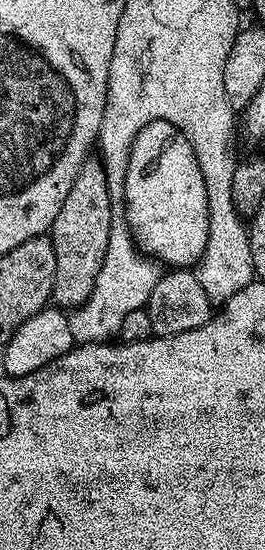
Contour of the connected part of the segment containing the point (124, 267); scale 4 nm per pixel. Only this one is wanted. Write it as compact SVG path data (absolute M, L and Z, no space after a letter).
M112 219L107 253L101 262L101 270L97 270L97 282L89 298L67 318L76 342L98 344L108 338L118 337L122 320L132 310L146 308L149 294L153 294L153 286L157 286L160 275L160 265L137 247L126 219Z

